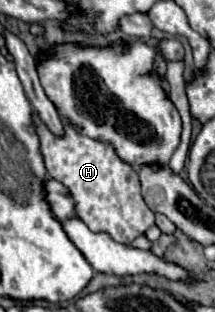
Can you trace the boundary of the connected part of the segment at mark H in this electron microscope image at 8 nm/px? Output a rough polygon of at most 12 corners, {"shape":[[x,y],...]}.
{"shape":[[32,119],[48,175],[92,231],[132,243],[154,225],[114,145]]}

